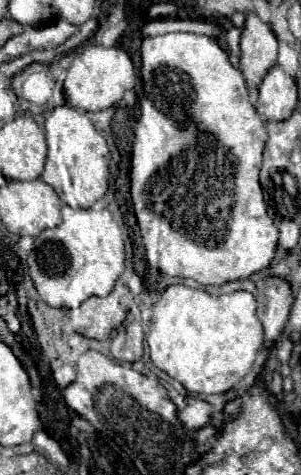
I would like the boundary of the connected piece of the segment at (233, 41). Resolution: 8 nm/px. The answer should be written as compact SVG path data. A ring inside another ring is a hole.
M232 27L228 33L226 33L226 39L228 39L228 47L230 47L230 53L232 55L238 55L240 53L240 29L238 27Z

